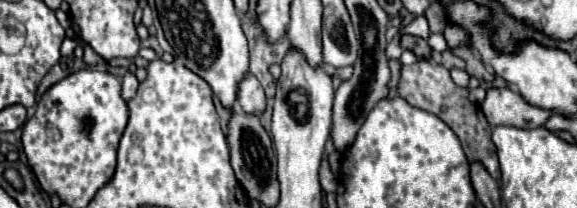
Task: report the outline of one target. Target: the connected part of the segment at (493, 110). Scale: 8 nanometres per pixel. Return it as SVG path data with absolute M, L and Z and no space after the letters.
M490 88L482 102L482 112L491 126L510 125L516 128L538 128L550 116L548 110L530 106L510 88Z

